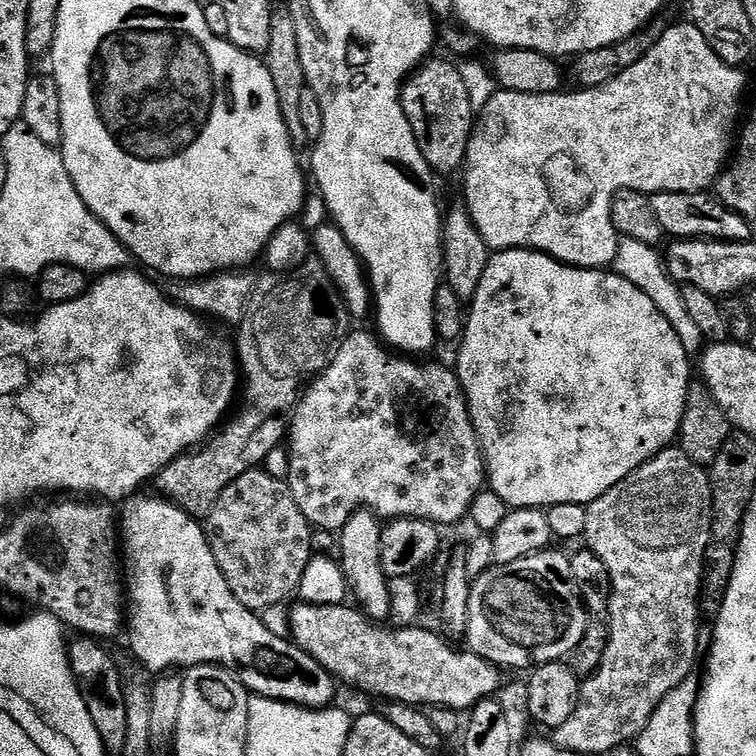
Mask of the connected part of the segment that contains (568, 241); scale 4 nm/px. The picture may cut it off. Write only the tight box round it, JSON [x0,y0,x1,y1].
[462,22,744,269]

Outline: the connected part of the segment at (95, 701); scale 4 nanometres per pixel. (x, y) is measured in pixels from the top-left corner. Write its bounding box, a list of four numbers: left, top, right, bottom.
[68,634,126,754]

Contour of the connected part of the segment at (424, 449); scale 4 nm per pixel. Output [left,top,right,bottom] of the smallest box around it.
[286,331,486,534]

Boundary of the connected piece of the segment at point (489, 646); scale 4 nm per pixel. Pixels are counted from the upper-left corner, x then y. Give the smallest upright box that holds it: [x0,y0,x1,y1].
[463,551,590,670]

